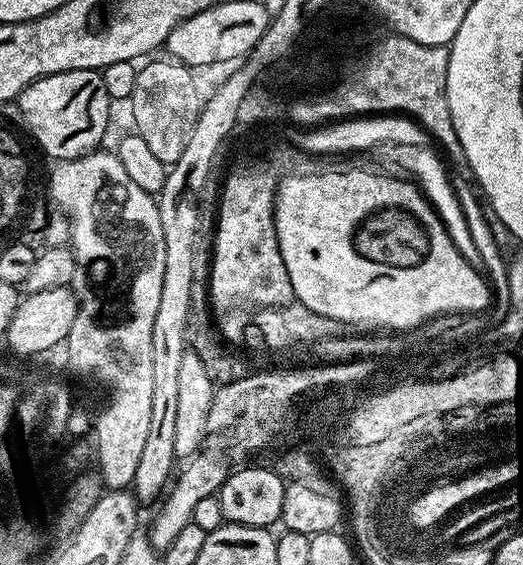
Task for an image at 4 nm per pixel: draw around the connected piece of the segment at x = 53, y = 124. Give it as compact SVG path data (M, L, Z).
M70 70L44 76L28 85L18 97L20 116L28 127L30 135L36 139L36 144L52 159L52 162L62 160L77 160L87 152L97 151L104 140L104 131L108 128L108 115L114 108L114 102L106 94L103 75L97 70Z

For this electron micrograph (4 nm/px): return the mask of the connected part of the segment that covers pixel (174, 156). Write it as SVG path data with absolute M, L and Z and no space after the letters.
M163 59L137 71L130 107L132 120L136 123L135 135L140 136L146 146L150 146L158 162L170 166L178 162L178 158L182 158L186 142L190 142L190 134L194 134L194 126L200 117L202 95L200 96L200 88L192 77L195 76L193 69L186 64Z

